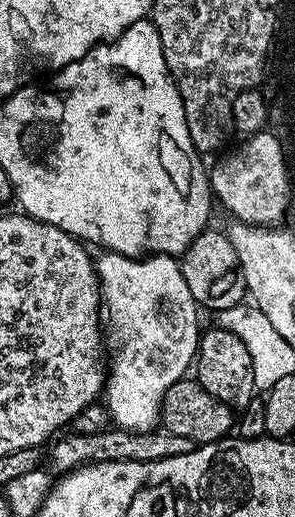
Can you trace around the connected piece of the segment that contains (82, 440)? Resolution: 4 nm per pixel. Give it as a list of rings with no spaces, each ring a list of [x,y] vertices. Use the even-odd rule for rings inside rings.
[[[119,428],[104,430],[101,434],[72,434],[69,438],[57,437],[51,443],[53,471],[67,472],[79,466],[89,466],[91,462],[150,462],[166,460],[170,456],[182,456],[194,449],[194,443],[185,436],[170,435],[163,428],[155,432],[138,434]]]

